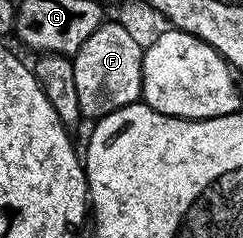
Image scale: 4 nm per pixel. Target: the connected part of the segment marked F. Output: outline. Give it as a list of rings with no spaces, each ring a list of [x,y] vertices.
[[[104,21],[99,28],[81,45],[81,49],[73,56],[73,74],[77,80],[77,98],[81,101],[81,113],[88,120],[102,119],[103,116],[113,113],[117,109],[127,107],[131,103],[140,102],[143,94],[143,52],[144,44],[135,40],[135,35],[127,27],[119,23]]]

